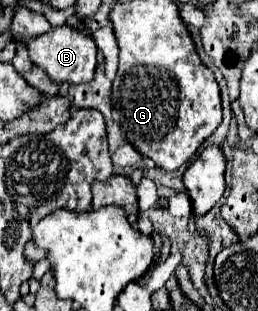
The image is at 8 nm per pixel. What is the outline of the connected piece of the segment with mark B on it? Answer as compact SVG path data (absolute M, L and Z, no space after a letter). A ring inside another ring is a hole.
M68 25L52 27L48 33L34 37L28 43L30 59L42 67L52 81L58 83L88 83L94 77L96 71L96 55L98 47L90 33L84 33L80 29L72 29Z

